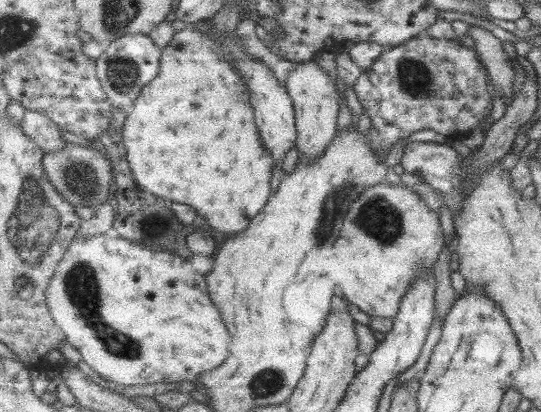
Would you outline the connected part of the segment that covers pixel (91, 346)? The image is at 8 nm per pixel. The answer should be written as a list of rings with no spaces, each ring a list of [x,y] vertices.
[[[106,233],[93,237],[84,238],[80,235],[73,240],[69,252],[65,254],[64,260],[58,267],[49,288],[49,302],[51,311],[57,323],[66,331],[69,342],[82,354],[83,362],[86,362],[96,373],[106,381],[114,382],[125,386],[138,386],[158,383],[184,383],[189,381],[198,383],[206,372],[216,370],[225,365],[231,354],[233,335],[226,324],[223,312],[217,303],[213,301],[209,289],[208,276],[198,272],[190,260],[178,255],[177,251],[158,250],[146,248],[126,238],[109,237]]]

